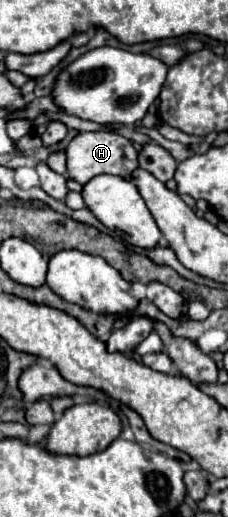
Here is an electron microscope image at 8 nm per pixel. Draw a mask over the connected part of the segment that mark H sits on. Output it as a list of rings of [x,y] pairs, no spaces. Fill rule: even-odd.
[[[81,132],[69,142],[65,154],[67,154],[67,178],[79,184],[87,184],[91,178],[99,174],[113,174],[129,180],[133,170],[139,168],[139,152],[135,150],[133,142],[113,132]]]

